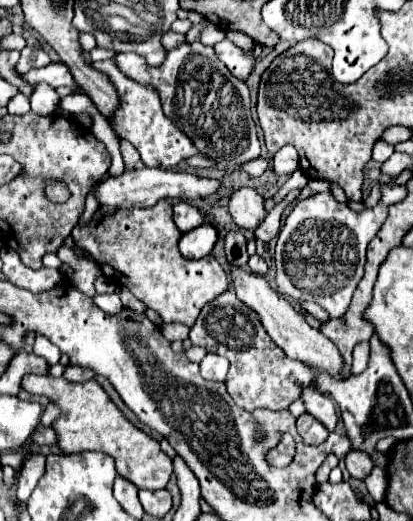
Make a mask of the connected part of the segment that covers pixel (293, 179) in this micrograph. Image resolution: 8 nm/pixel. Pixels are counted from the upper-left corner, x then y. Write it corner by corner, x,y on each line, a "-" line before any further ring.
296,170
286,183
279,189
276,195
265,200
265,210
270,211
275,205
280,203
289,192
294,189
303,189
309,181
304,175
304,171

